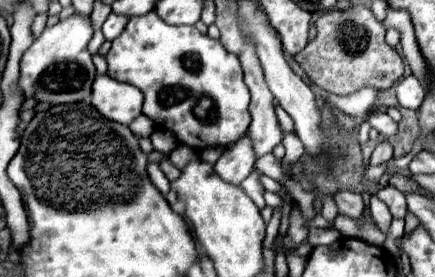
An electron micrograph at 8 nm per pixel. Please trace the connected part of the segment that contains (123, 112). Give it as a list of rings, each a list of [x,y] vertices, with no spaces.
[[[108,74],[96,76],[92,84],[92,106],[104,116],[118,124],[130,124],[136,116],[142,114],[142,92],[118,80],[112,80]]]

